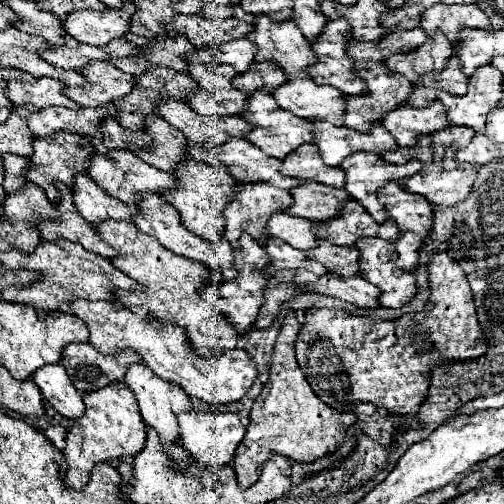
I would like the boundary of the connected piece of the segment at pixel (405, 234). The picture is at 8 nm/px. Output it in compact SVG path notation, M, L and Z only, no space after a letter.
M387 181L377 191L377 199L385 207L387 215L399 227L399 237L397 237L397 241L393 241L395 251L397 251L397 257L393 261L403 271L415 271L415 267L417 267L417 251L419 251L421 243L425 241L425 237L429 235L429 229L431 229L431 223L433 223L431 221L431 205L421 195L415 195L415 193L409 193L405 189L401 189L399 183L395 183L395 181Z

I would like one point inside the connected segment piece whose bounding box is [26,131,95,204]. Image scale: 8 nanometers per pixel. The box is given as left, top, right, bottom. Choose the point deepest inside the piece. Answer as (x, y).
(58, 158)

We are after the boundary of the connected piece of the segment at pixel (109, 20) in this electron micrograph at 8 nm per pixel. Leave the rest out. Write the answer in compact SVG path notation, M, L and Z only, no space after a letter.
M127 1L121 9L71 11L61 17L61 25L77 41L99 47L129 31L133 11L135 5L131 1Z

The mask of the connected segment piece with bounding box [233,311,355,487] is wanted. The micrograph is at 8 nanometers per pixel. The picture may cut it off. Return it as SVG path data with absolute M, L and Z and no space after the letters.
M287 311L287 323L281 327L273 357L271 357L271 371L265 387L261 389L259 397L253 401L247 433L243 443L239 443L233 459L233 469L237 473L237 481L241 487L249 487L257 481L261 473L261 465L269 459L271 453L279 453L291 457L295 461L313 461L323 457L343 441L345 429L355 423L355 413L335 411L327 403L323 403L307 383L303 371L297 365L293 343L299 333L299 321L293 311Z

